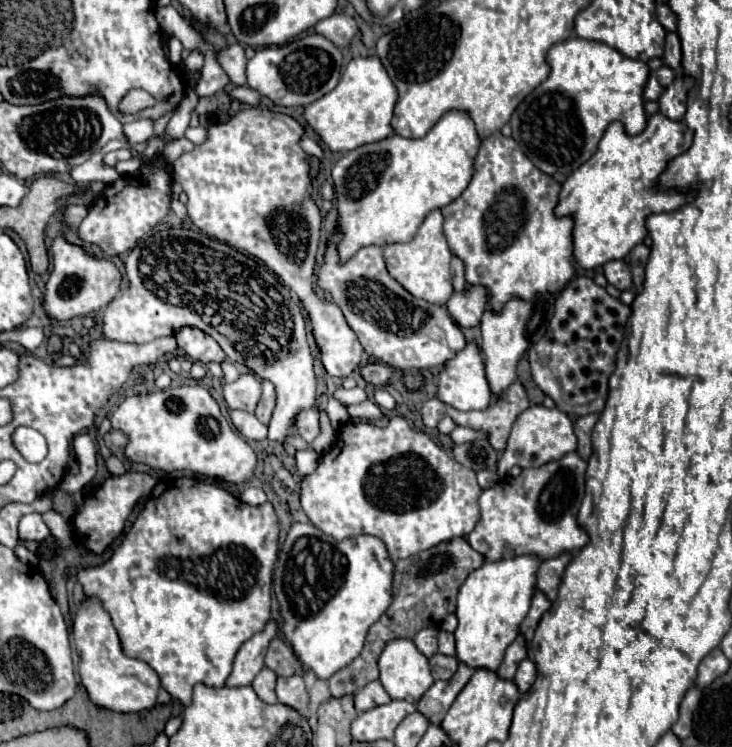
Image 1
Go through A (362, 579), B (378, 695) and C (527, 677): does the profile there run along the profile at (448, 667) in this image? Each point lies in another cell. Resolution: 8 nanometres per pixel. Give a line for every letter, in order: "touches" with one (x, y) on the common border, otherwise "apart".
A: apart
B: apart
C: apart

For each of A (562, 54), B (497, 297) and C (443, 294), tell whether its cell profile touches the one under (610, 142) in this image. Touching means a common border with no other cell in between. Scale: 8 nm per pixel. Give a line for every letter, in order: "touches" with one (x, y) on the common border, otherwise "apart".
A: touches (603, 134)
B: touches (573, 224)
C: apart

